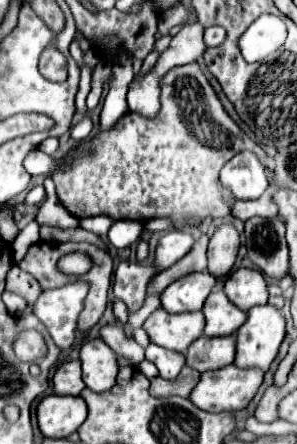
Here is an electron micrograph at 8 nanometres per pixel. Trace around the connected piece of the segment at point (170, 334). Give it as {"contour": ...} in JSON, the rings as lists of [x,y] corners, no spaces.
{"contour":[[[159,308],[143,322],[143,330],[147,332],[153,344],[175,352],[187,352],[189,344],[203,336],[203,328],[203,312],[169,314],[163,308]]]}

